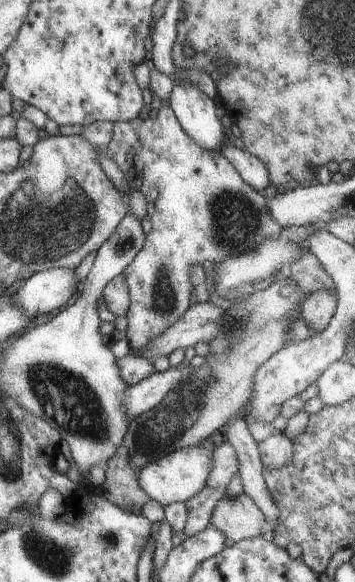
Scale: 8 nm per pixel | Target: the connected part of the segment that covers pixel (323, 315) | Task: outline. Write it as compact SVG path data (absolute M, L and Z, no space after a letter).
M328 287L309 294L301 303L301 315L317 332L322 332L332 321L337 307L336 295Z

